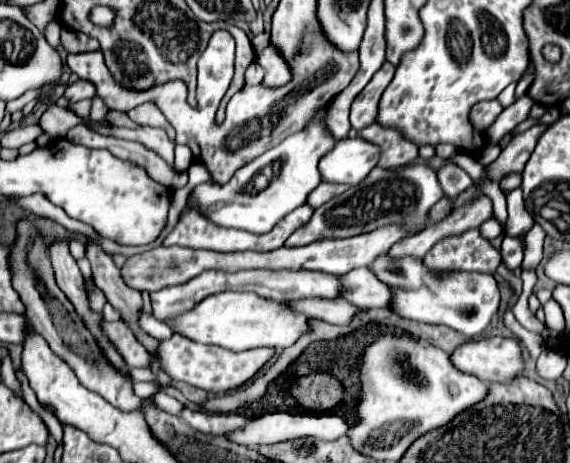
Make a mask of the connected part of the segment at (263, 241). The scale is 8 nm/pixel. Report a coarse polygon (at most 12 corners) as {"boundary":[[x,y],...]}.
{"boundary":[[301,205],[269,233],[215,229],[187,213],[163,245],[211,251],[279,249],[311,219]]}

